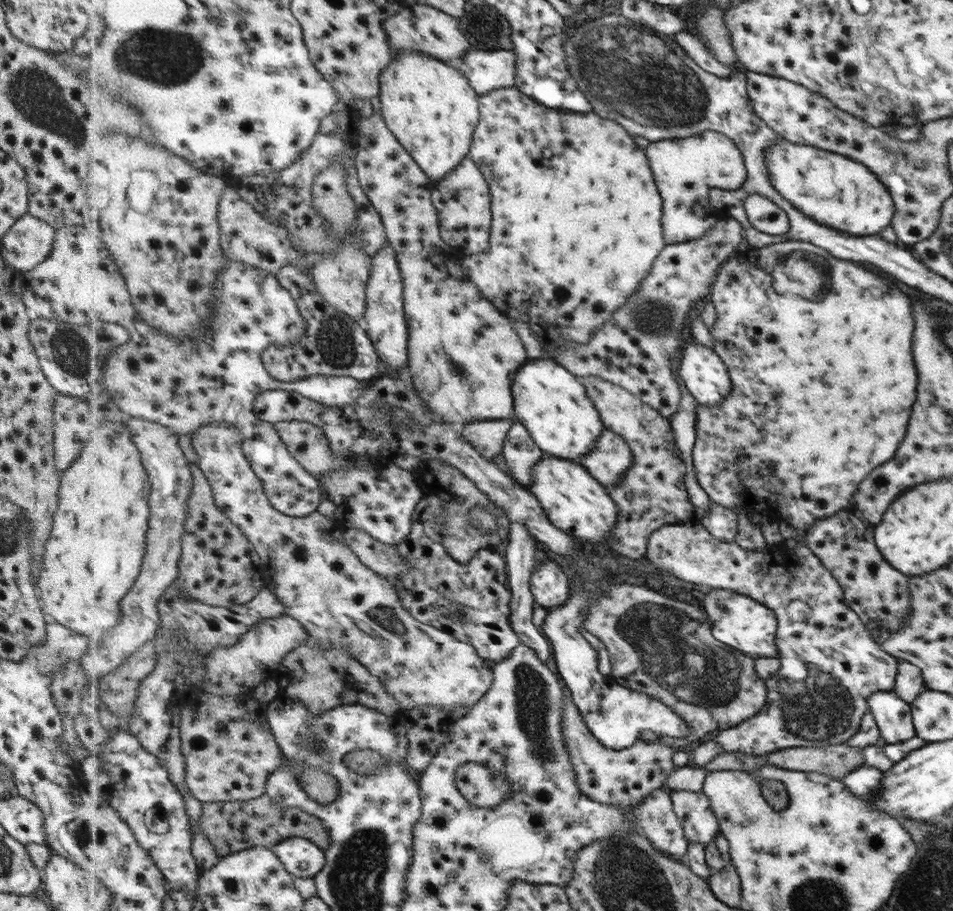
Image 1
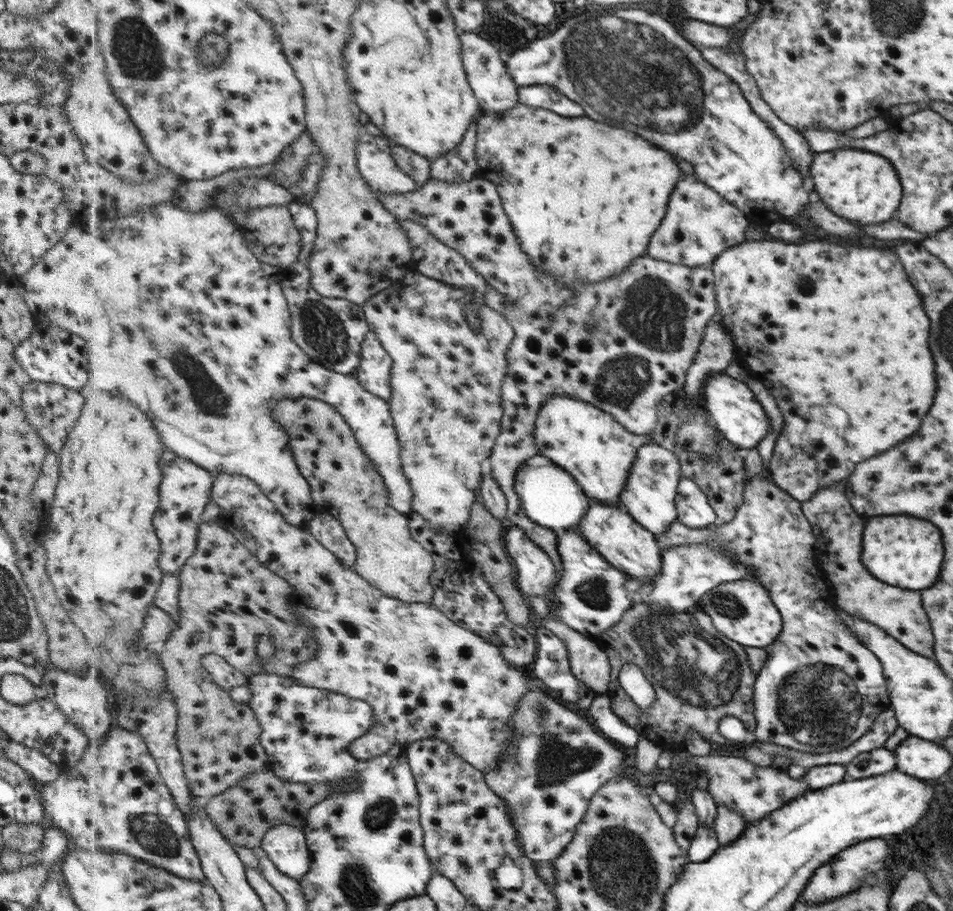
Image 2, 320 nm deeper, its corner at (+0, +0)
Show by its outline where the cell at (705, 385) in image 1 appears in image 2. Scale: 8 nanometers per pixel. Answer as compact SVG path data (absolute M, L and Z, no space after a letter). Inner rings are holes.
M714 373L710 380L705 382L704 395L706 396L706 408L726 440L742 451L757 446L760 440L769 432L769 418L763 408L755 399L751 388L741 380L731 378L725 373Z

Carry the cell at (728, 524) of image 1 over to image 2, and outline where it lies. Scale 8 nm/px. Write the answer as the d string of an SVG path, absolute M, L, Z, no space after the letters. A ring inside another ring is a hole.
M682 478L678 485L676 507L678 520L689 528L705 528L719 525L719 518L709 498L701 487L690 478Z

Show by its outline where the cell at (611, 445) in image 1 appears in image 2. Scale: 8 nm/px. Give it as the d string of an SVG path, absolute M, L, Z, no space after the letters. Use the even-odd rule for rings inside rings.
M647 444L637 451L636 464L630 472L627 487L621 495L624 509L636 517L654 535L663 535L678 520L676 499L679 495L678 485L681 482L680 458L667 448Z

